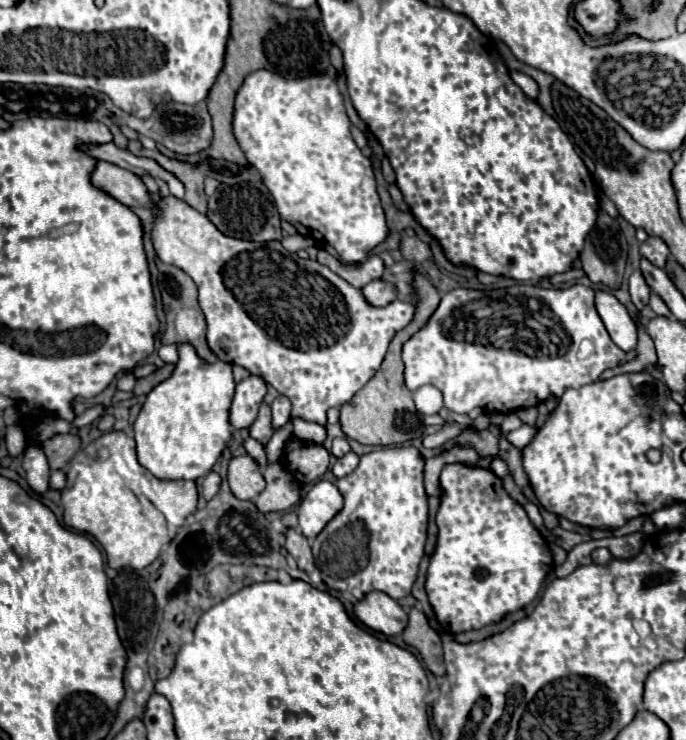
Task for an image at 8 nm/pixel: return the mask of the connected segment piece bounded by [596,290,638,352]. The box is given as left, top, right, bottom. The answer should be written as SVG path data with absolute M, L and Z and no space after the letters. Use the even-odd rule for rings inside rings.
M596 290L596 310L614 344L626 352L634 350L638 344L638 328L618 298L610 292Z

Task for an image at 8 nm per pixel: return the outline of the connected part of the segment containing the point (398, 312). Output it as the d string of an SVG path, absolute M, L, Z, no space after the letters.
M150 194L152 198L152 206L156 208L156 218L154 218L154 228L152 228L152 244L154 244L154 250L156 254L160 256L162 262L166 264L174 264L178 268L182 268L198 286L198 304L206 316L206 322L208 322L208 344L210 344L210 350L224 362L230 362L230 364L238 364L246 370L250 370L250 374L254 376L260 376L264 378L264 382L268 382L270 386L274 386L282 396L286 396L290 402L292 402L292 416L296 418L302 418L306 422L316 422L316 424L326 424L326 410L330 406L340 406L344 402L348 402L372 376L374 372L380 368L382 360L384 360L384 354L386 354L386 348L388 348L388 342L392 340L392 336L402 330L410 320L412 320L412 314L414 314L414 306L410 302L400 302L400 300L394 300L390 302L388 306L384 308L374 308L370 306L362 292L354 286L350 286L346 280L342 280L338 274L334 274L328 266L322 266L314 260L304 260L300 258L298 254L290 254L282 248L280 242L268 242L268 244L258 244L258 242L248 242L248 240L236 240L236 238L230 238L230 236L224 236L204 214L192 210L192 206L188 206L184 200L178 200L176 196L154 196Z

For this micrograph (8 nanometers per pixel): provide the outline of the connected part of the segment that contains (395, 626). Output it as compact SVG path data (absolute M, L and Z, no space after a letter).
M368 592L356 606L354 606L356 618L372 628L374 632L382 632L386 636L396 636L400 634L406 624L408 616L400 608L396 600L392 600L384 592Z

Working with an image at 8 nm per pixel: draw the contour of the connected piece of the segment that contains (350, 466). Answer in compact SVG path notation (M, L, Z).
M348 452L348 454L344 454L342 458L338 458L336 460L336 464L332 466L332 474L336 476L336 478L342 478L342 476L346 476L346 474L350 474L356 466L358 466L358 454L354 454L354 452Z

